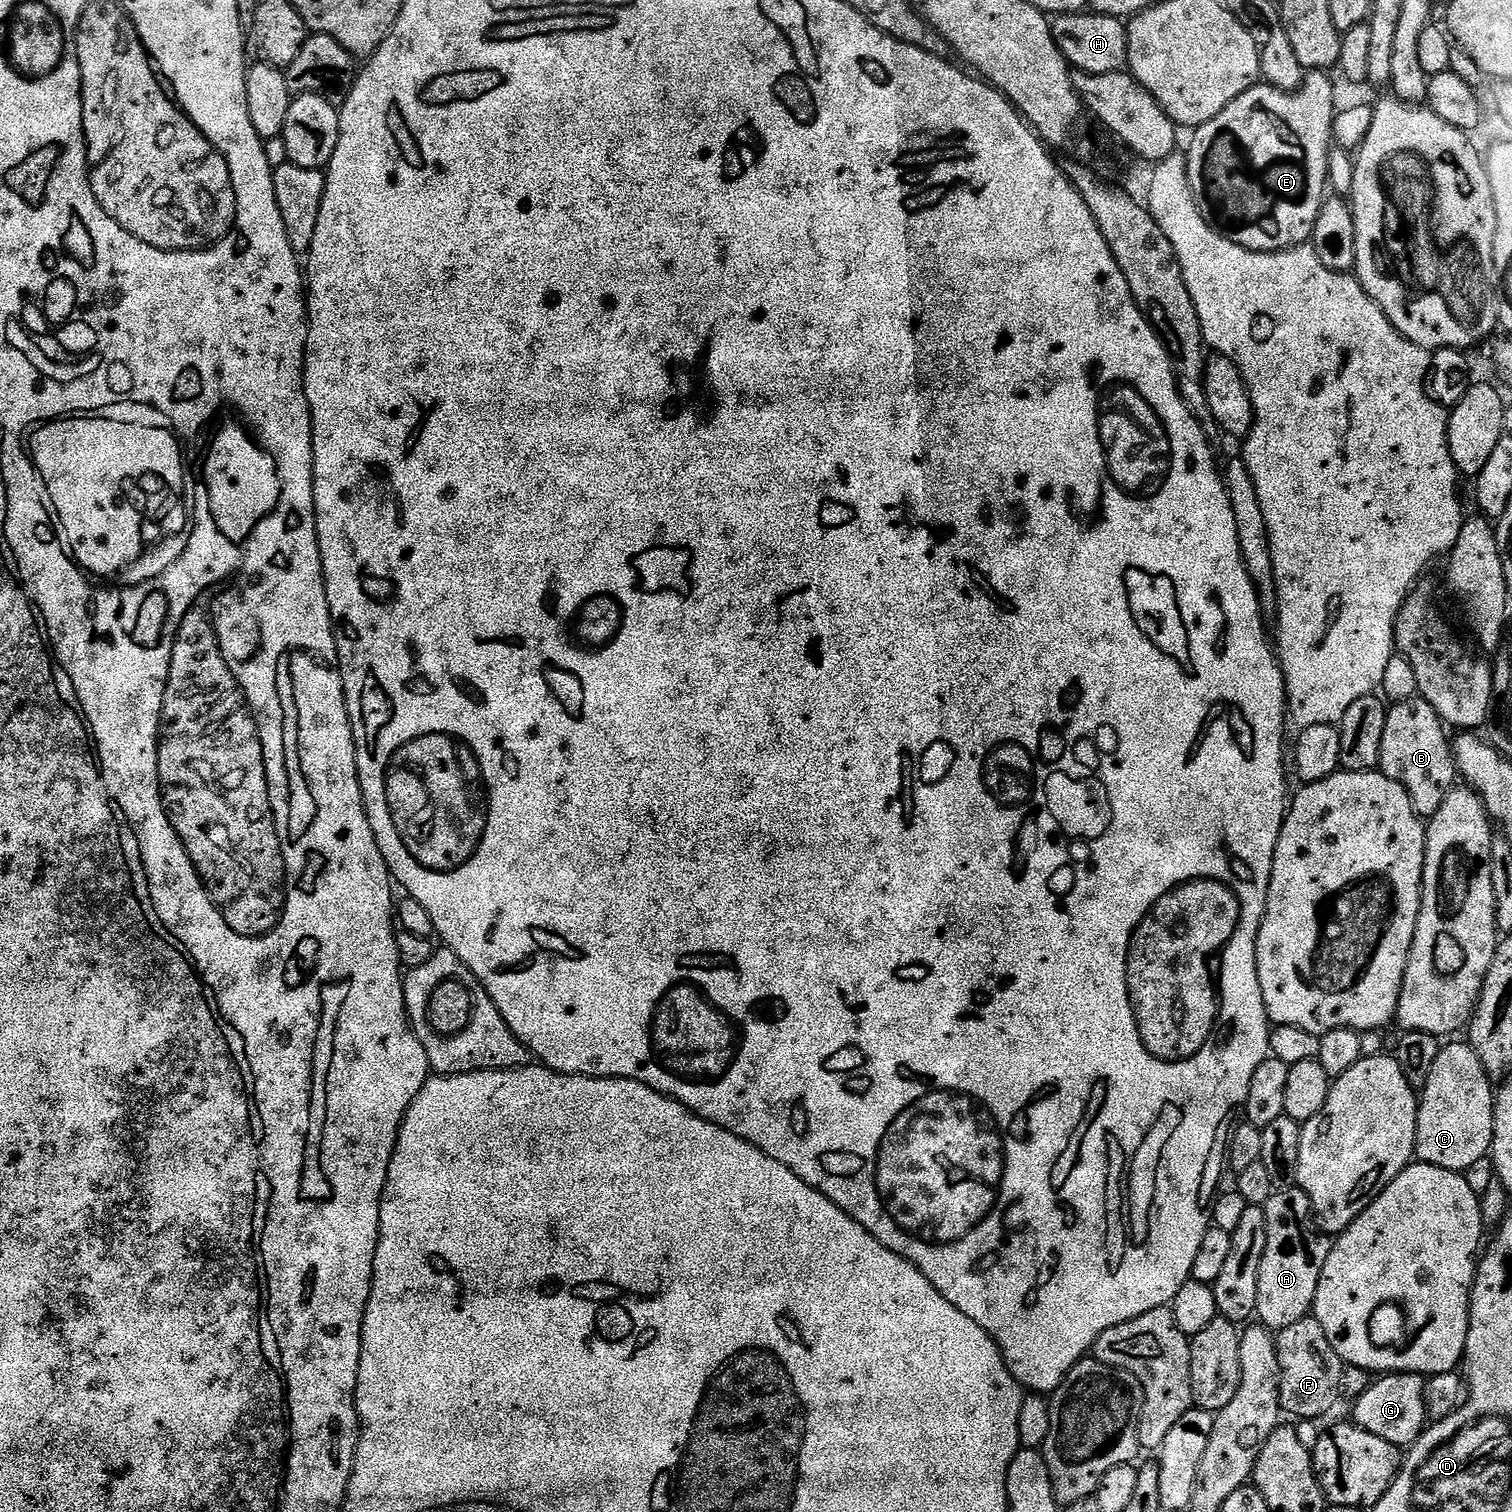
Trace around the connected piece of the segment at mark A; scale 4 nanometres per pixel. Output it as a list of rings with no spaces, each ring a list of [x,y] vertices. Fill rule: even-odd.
[[[1299,1186],[1273,1191],[1271,1198],[1262,1205],[1266,1214],[1266,1250],[1262,1254],[1262,1266],[1258,1270],[1258,1306],[1256,1316],[1259,1323],[1269,1330],[1279,1330],[1302,1322],[1313,1311],[1318,1282],[1322,1278],[1322,1266],[1330,1258],[1333,1241],[1316,1227],[1312,1215],[1310,1198]]]

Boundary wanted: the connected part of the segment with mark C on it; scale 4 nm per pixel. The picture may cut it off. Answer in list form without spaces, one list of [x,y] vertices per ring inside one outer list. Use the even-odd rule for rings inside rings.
[[[1471,1043],[1441,1047],[1430,1078],[1419,1093],[1416,1109],[1416,1154],[1421,1164],[1464,1174],[1479,1159],[1486,1159],[1494,1138],[1494,1084]]]

